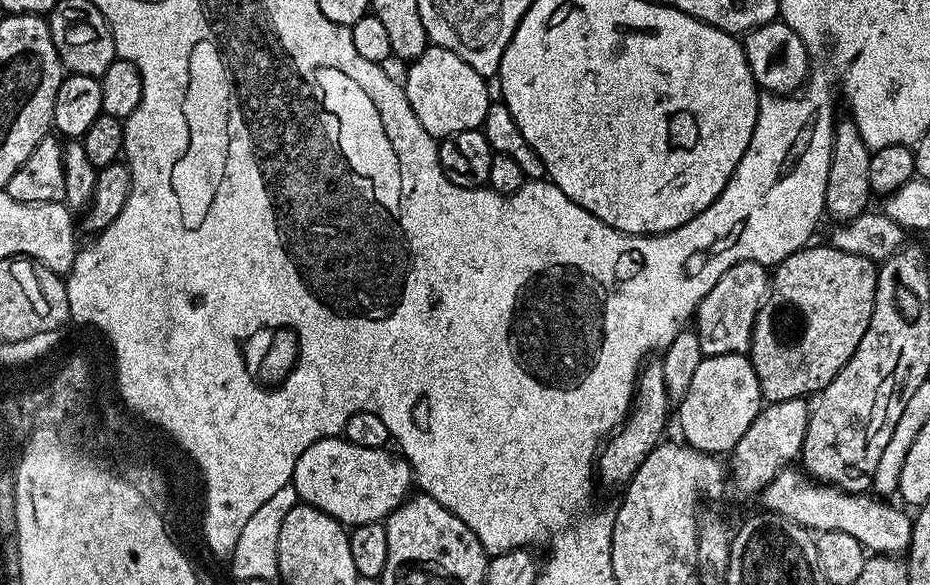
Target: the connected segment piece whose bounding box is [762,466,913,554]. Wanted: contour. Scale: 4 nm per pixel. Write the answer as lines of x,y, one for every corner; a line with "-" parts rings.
796,466
783,468
762,489
763,496
763,507
767,511
782,514
817,533
829,532
854,538
861,548
872,554
904,554
912,542
913,517
907,516
903,507
895,508
888,504
892,502
881,502
872,494
846,492
842,488
821,484

